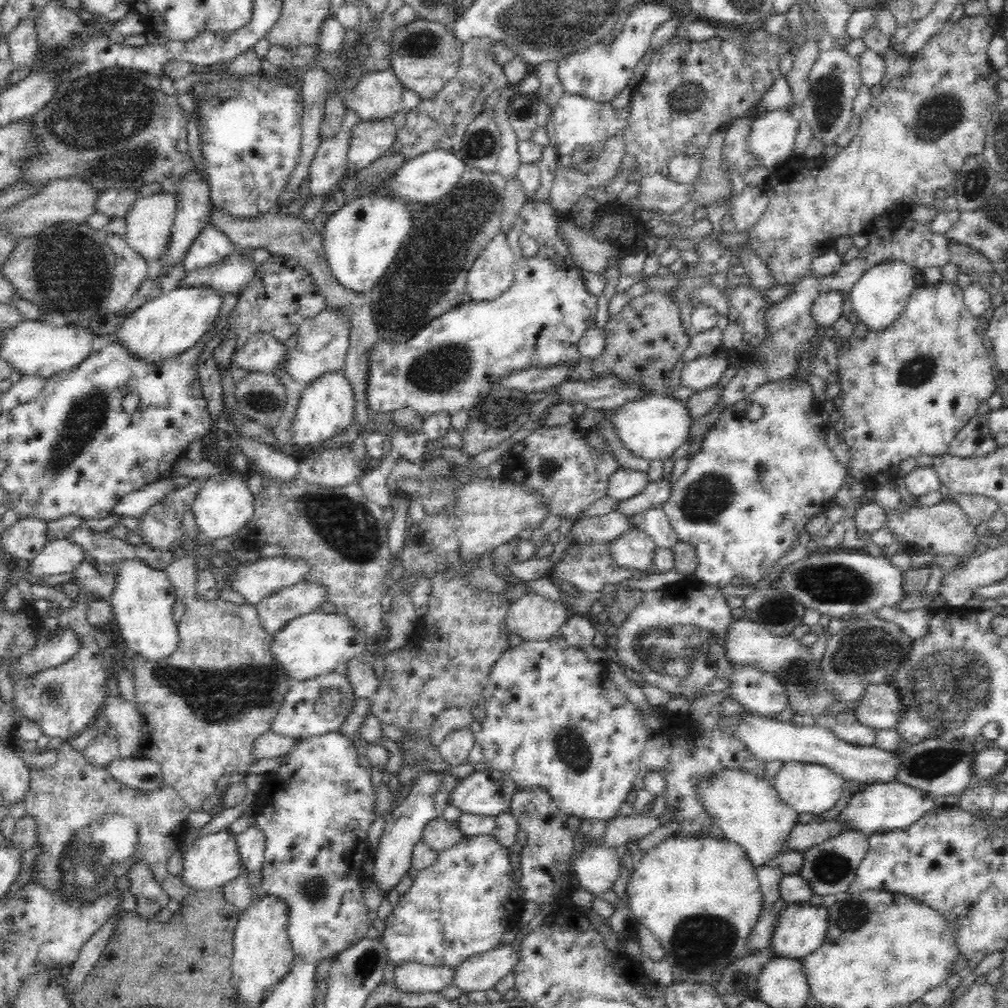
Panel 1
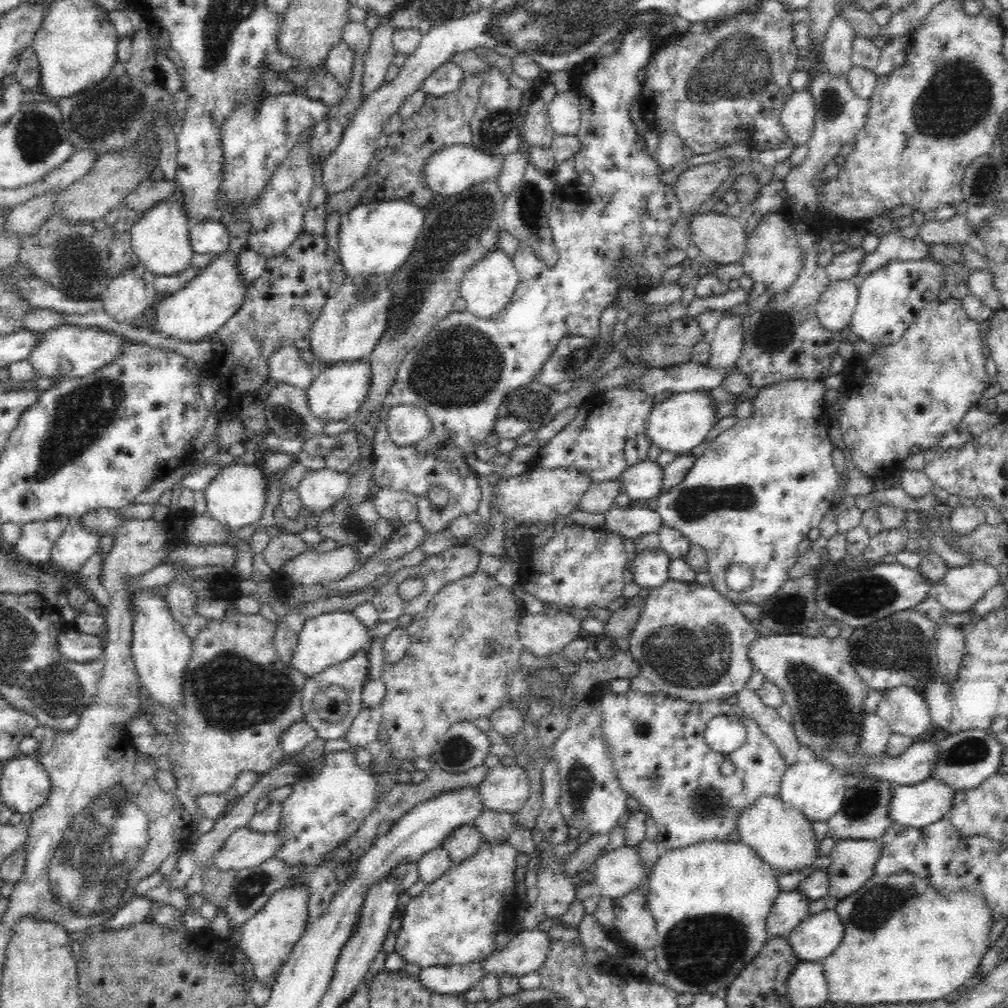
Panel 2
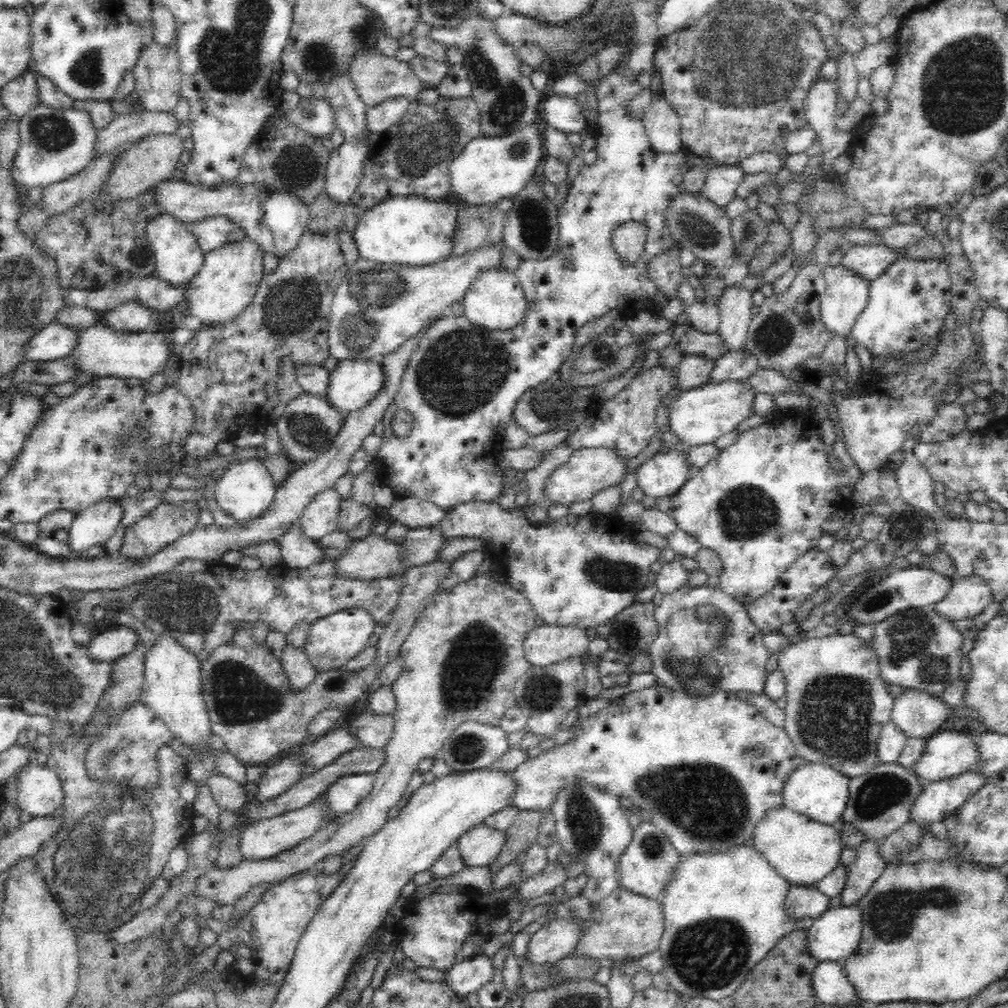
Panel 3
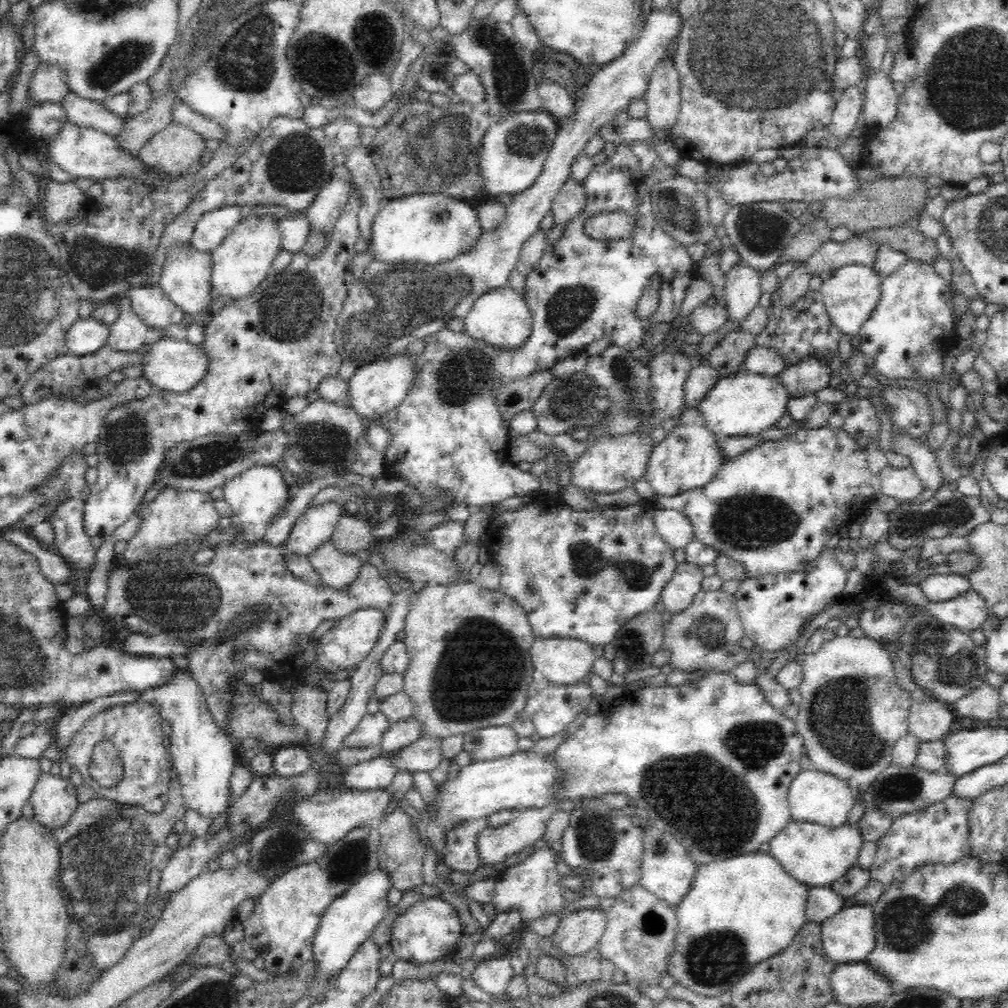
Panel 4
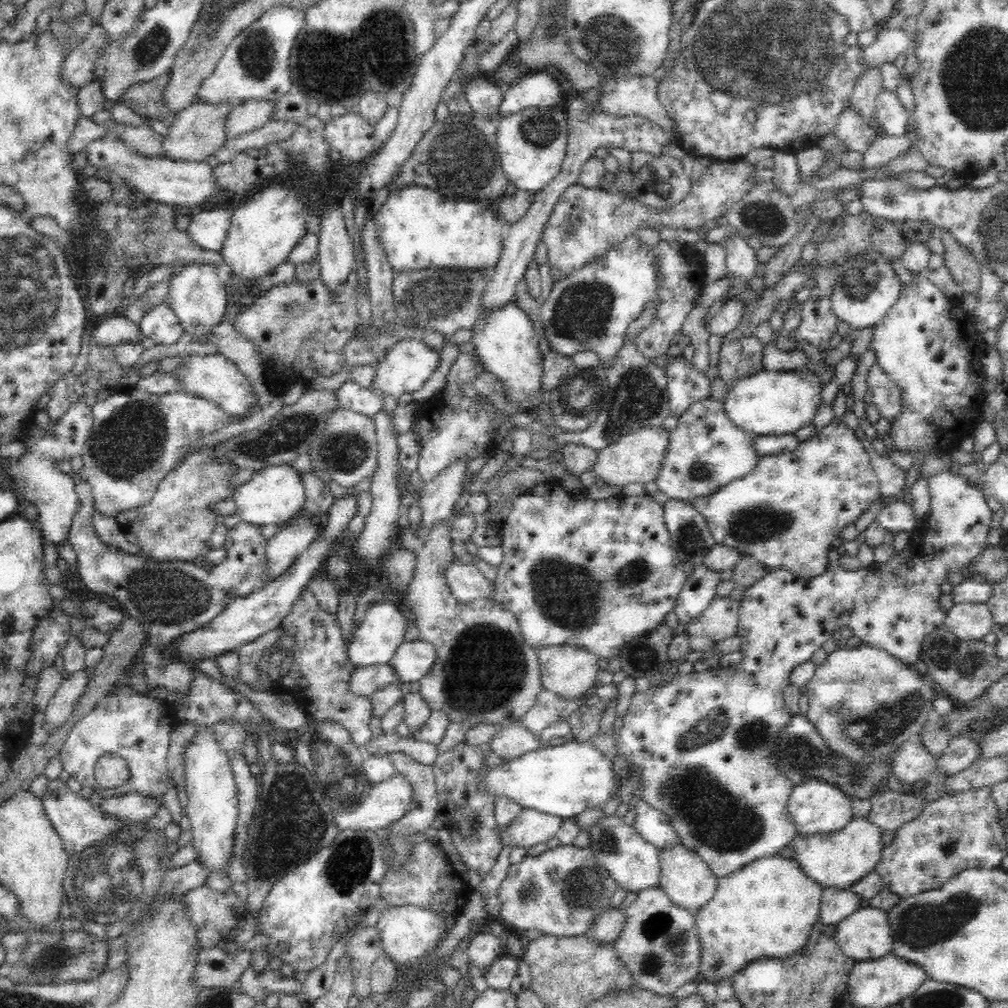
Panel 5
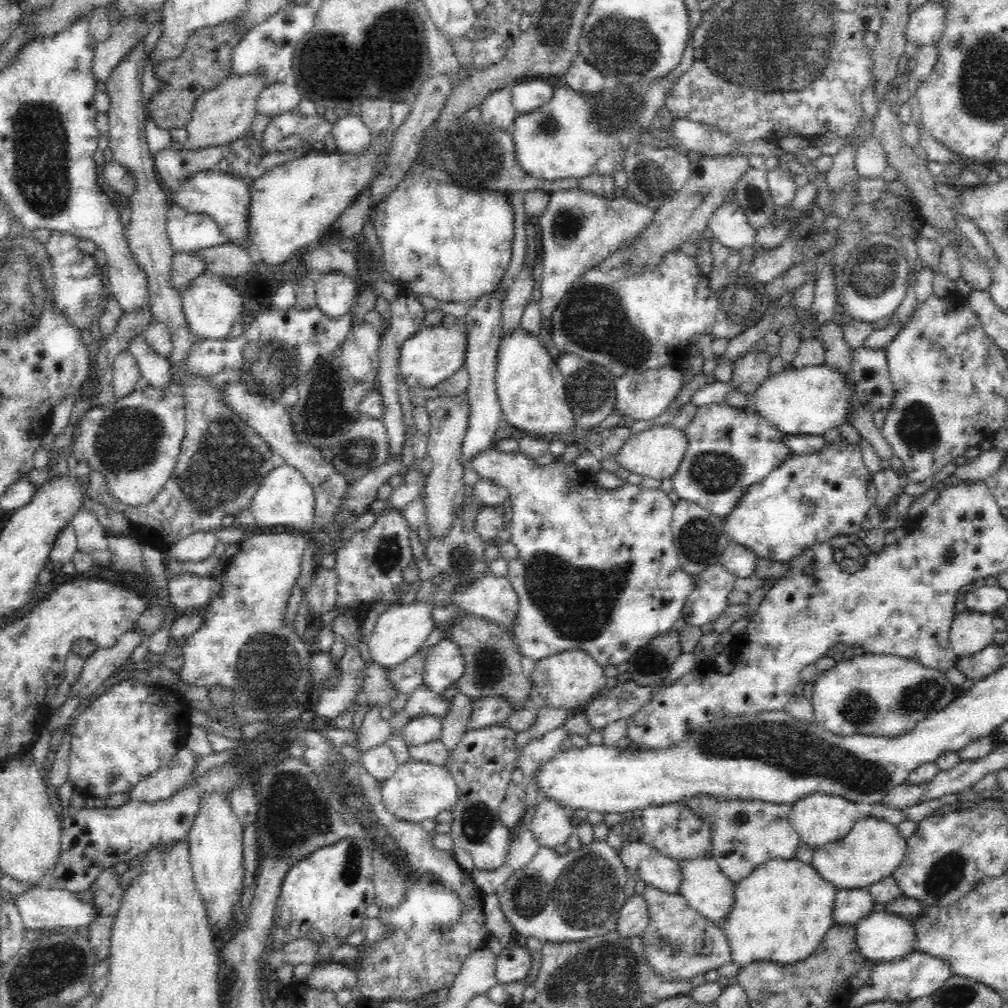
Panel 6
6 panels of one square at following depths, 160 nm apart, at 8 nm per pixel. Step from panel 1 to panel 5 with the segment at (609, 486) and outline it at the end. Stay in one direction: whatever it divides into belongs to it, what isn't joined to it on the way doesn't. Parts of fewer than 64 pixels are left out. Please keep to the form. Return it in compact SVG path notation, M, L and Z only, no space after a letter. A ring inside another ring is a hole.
M706 397L692 403L684 410L684 413L677 417L676 427L669 432L666 439L666 448L662 452L662 460L660 460L660 466L658 466L656 476L653 478L654 484L658 486L657 495L661 499L694 498L694 496L708 494L714 488L746 474L752 468L756 455L748 445L752 438L755 436L741 432L725 418L722 408L720 408L720 401Z

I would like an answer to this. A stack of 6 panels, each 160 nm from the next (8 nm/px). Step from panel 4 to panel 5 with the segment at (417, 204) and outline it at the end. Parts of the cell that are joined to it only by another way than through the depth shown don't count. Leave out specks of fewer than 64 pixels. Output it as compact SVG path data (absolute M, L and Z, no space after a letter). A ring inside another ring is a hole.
M424 187L391 192L375 215L378 236L395 270L418 266L492 264L500 252L500 236L506 230L488 207L475 201L443 197Z

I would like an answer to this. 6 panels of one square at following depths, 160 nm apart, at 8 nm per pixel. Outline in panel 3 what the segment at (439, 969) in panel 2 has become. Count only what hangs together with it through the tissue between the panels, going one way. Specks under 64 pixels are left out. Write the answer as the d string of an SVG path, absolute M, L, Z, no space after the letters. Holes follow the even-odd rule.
M482 953L472 959L466 959L448 968L444 968L442 985L457 995L467 995L477 992L494 976L493 957Z

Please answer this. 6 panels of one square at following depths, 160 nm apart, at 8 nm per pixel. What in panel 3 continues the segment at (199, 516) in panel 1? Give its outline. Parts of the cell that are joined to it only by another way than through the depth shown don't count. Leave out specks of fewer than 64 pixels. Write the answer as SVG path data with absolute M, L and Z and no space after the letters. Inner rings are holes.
M257 457L230 464L216 480L214 487L214 500L222 508L222 512L242 524L264 514L264 511L271 505L278 486L272 481L263 461Z

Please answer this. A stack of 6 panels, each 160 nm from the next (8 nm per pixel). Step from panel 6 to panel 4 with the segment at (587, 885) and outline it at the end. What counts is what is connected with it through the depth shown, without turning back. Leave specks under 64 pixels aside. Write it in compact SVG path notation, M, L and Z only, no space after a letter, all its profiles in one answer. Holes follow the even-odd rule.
M547 847L535 849L529 856L524 856L520 862L495 878L495 893L491 901L494 912L502 913L504 910L520 906L524 909L523 920L533 920L547 912L562 911L564 901L568 899L568 892L558 883L563 873L556 868L555 857L556 854Z

